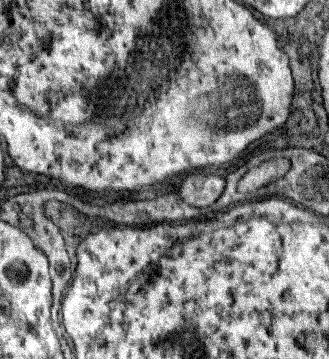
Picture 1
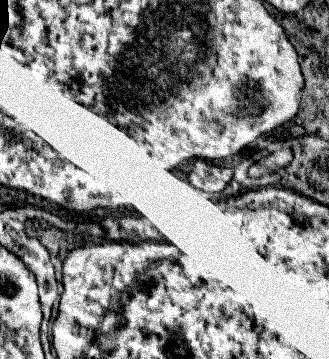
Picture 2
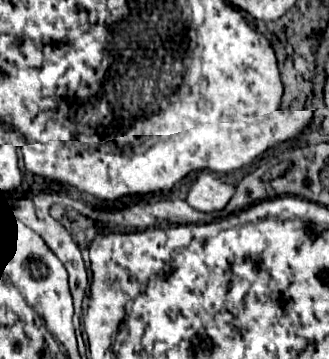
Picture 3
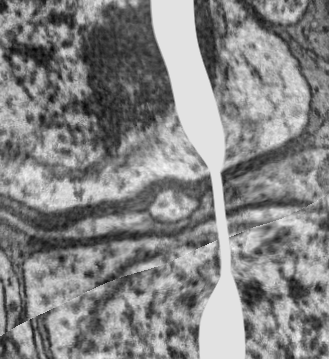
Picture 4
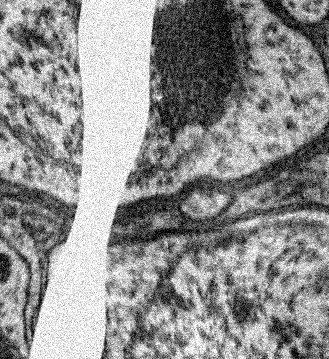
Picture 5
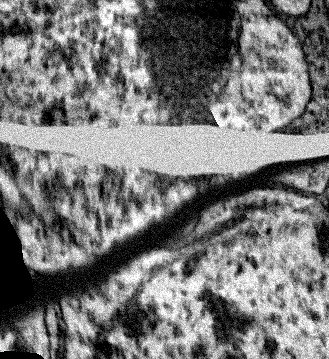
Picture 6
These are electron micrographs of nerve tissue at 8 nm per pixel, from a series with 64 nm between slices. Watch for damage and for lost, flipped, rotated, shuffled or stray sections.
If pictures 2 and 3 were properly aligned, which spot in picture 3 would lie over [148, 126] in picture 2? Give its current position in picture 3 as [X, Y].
[152, 142]

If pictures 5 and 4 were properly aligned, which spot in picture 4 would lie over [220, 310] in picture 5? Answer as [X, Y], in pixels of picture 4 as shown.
[195, 302]

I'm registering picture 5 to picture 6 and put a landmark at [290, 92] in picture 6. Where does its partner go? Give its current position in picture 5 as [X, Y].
[318, 101]

